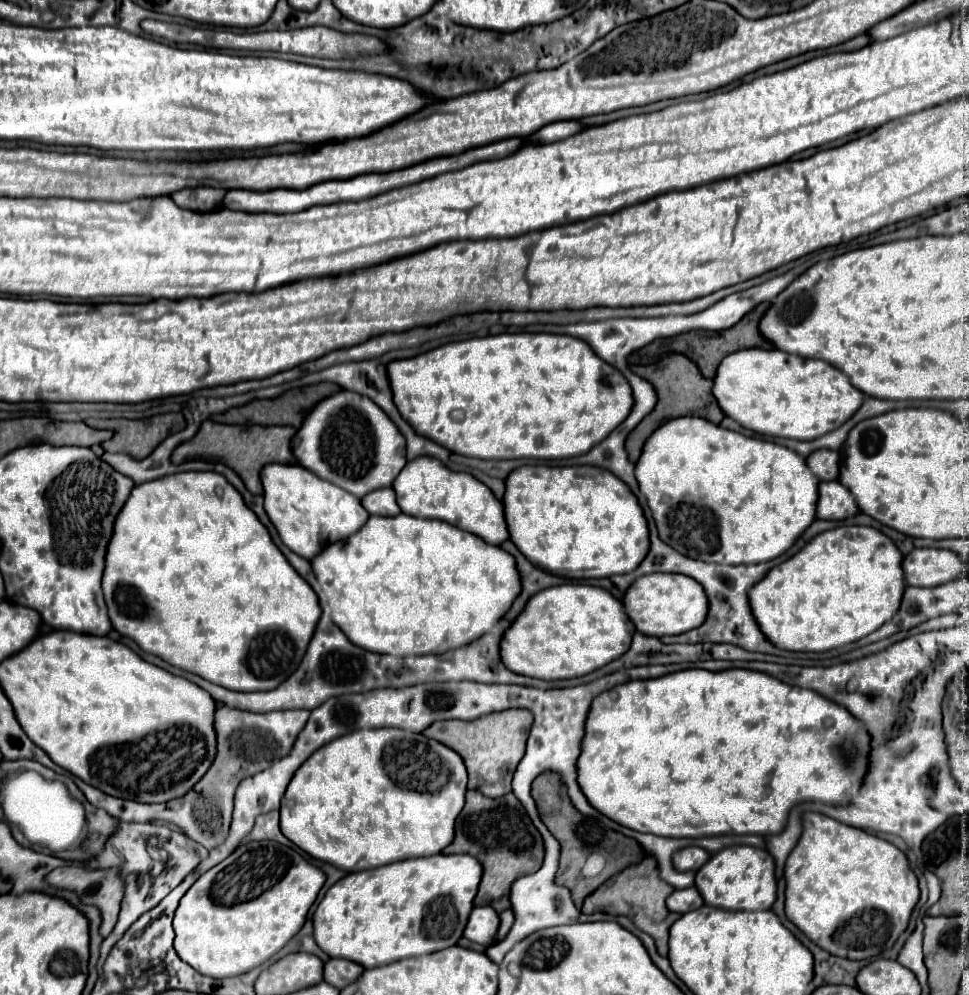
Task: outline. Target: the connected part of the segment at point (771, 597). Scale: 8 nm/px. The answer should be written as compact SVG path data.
M842 526L812 538L804 550L774 566L750 590L750 606L766 638L784 650L826 652L856 642L886 624L902 602L906 582L902 582L902 558L898 546L872 526Z

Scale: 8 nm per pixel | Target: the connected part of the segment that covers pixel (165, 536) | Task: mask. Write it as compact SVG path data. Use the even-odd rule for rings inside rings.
M180 472L154 482L138 484L132 490L130 498L126 500L126 506L122 508L114 524L114 536L106 554L102 588L110 620L116 632L120 632L126 638L132 638L144 652L160 656L172 666L178 666L186 672L194 672L230 690L242 690L242 692L274 690L274 686L282 684L298 668L298 662L302 662L302 654L306 654L306 646L310 644L310 634L314 634L314 622L318 622L318 618L322 616L322 608L318 604L318 596L312 590L312 586L290 566L286 556L272 542L266 526L246 506L238 490L234 490L234 486L230 486L230 482L226 482L226 478L222 478L222 474L218 472Z

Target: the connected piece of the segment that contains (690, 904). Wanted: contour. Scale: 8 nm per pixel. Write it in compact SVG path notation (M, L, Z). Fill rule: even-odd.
M694 886L690 888L682 888L682 890L674 890L668 898L666 898L666 906L670 912L678 912L678 914L684 914L684 912L690 912L690 910L696 910L704 904L702 896L698 894L698 890Z

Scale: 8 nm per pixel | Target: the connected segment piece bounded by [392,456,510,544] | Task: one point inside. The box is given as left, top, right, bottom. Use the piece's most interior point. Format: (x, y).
(425, 488)

